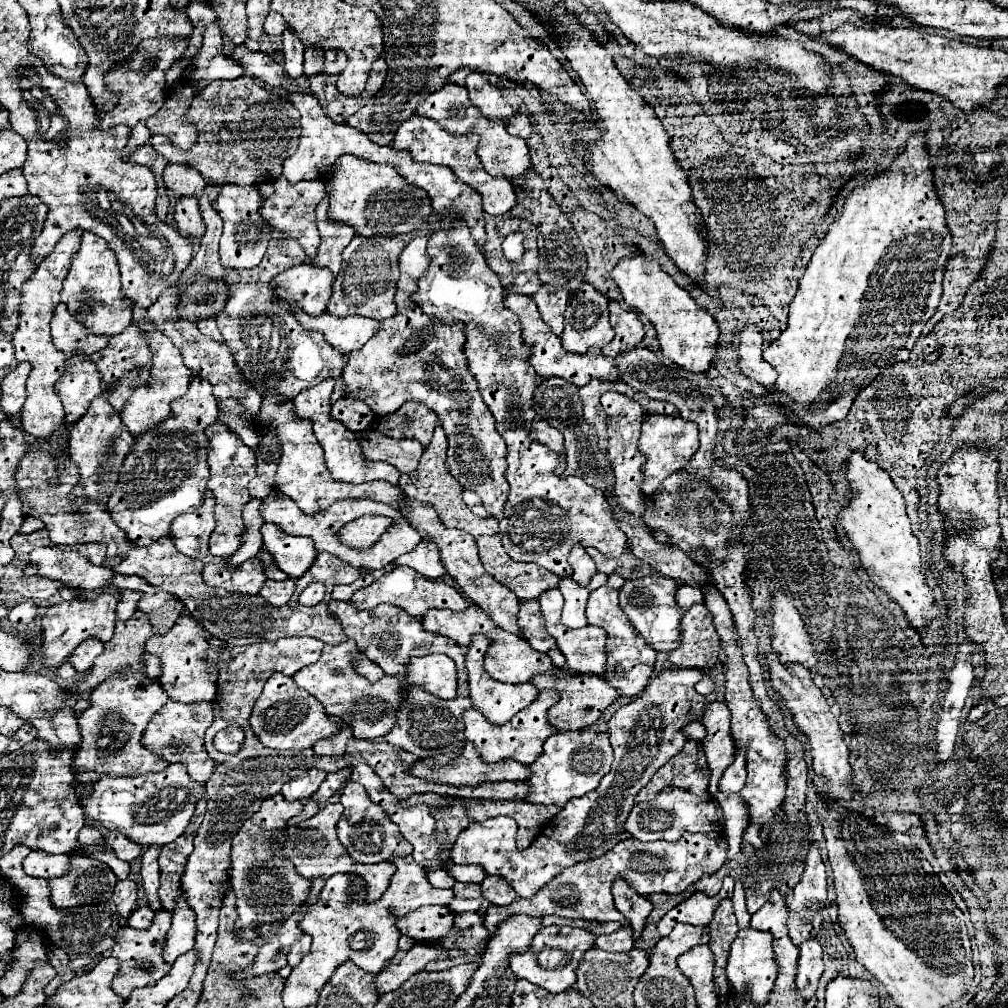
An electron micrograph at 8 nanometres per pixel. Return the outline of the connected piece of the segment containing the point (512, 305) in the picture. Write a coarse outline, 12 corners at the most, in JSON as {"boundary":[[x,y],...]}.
{"boundary":[[506,295],[542,377],[576,387],[618,379],[614,359],[568,353],[528,295]]}

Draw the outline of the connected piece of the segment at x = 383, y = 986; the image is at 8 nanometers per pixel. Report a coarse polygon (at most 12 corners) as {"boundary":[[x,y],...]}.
{"boundary":[[416,943],[398,951],[390,967],[376,977],[380,993],[398,989],[428,961],[458,957],[462,951],[444,951]]}

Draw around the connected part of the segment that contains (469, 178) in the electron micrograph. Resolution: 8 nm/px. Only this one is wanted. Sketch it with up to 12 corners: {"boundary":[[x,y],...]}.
{"boundary":[[410,117],[394,149],[450,167],[484,201],[484,213],[516,205],[508,179],[490,177],[476,135],[450,135],[432,119]]}

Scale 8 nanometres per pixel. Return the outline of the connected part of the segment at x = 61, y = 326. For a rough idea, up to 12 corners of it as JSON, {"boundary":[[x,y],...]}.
{"boundary":[[64,303],[54,311],[54,345],[66,355],[104,349]]}

